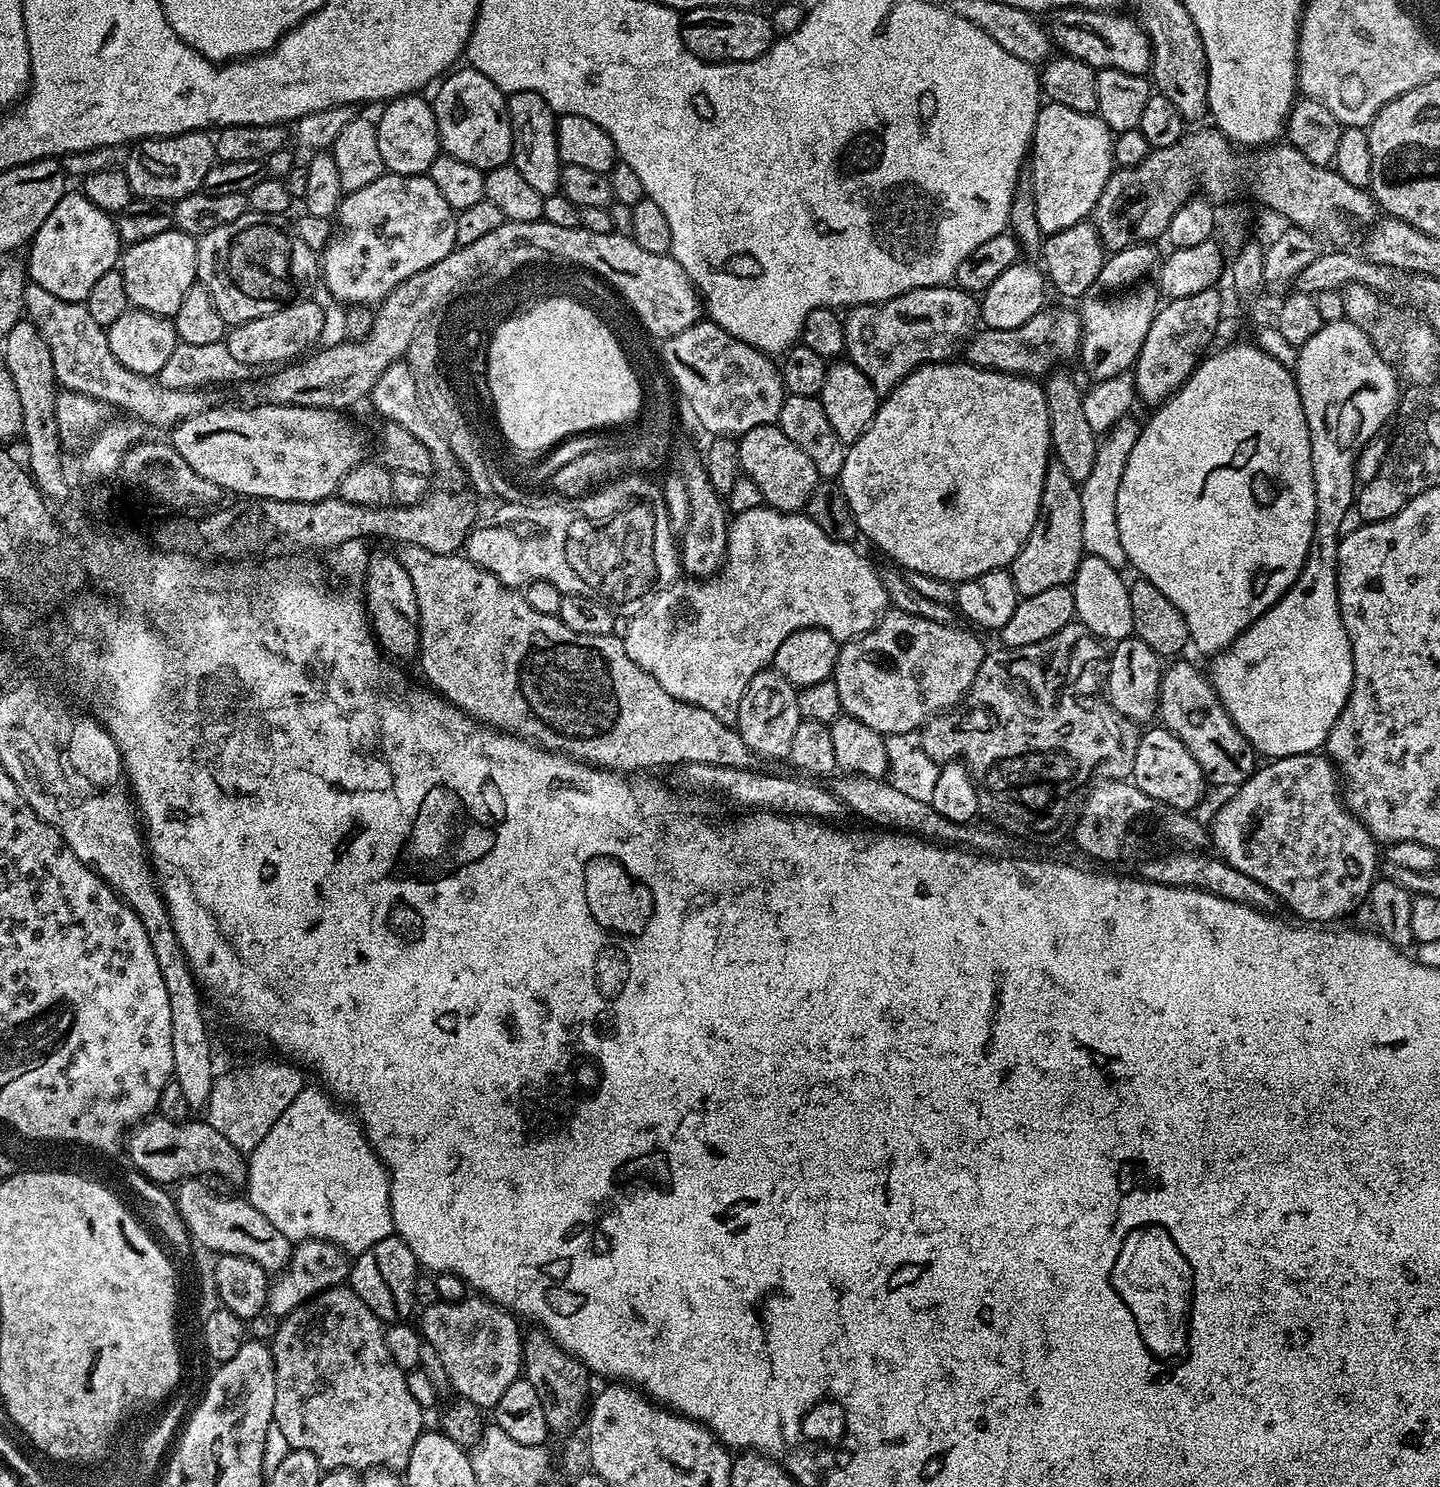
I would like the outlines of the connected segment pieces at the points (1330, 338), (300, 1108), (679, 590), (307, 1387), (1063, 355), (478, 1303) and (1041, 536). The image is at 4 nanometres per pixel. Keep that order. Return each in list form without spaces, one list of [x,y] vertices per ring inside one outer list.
[[[1345,319],[1334,322],[1333,324],[1325,324],[1323,328],[1318,330],[1318,334],[1314,334],[1314,338],[1310,338],[1310,342],[1306,342],[1301,346],[1296,354],[1294,375],[1296,378],[1296,389],[1302,402],[1302,410],[1306,414],[1306,426],[1310,434],[1312,477],[1314,478],[1314,486],[1316,487],[1316,521],[1314,522],[1314,530],[1312,531],[1312,541],[1310,542],[1308,558],[1304,561],[1304,568],[1300,571],[1299,580],[1292,583],[1291,588],[1264,615],[1257,618],[1231,646],[1225,648],[1223,652],[1219,653],[1211,661],[1211,664],[1213,664],[1212,672],[1210,671],[1212,686],[1220,696],[1220,701],[1224,703],[1224,709],[1230,714],[1234,726],[1238,726],[1238,730],[1242,730],[1244,737],[1252,743],[1253,748],[1256,749],[1261,757],[1268,756],[1264,758],[1279,758],[1282,756],[1297,756],[1298,754],[1306,754],[1307,752],[1320,752],[1327,745],[1330,730],[1334,726],[1334,722],[1338,722],[1338,718],[1342,714],[1342,710],[1348,701],[1348,695],[1352,693],[1352,683],[1354,682],[1352,647],[1350,646],[1350,638],[1346,634],[1346,626],[1340,617],[1338,586],[1336,585],[1336,579],[1338,578],[1338,546],[1342,539],[1342,529],[1345,527],[1345,525],[1343,526],[1344,519],[1347,518],[1348,512],[1350,516],[1350,513],[1353,511],[1354,501],[1358,495],[1356,464],[1360,460],[1360,455],[1363,454],[1365,448],[1379,437],[1376,435],[1383,430],[1384,423],[1391,416],[1393,419],[1394,413],[1398,408],[1398,401],[1402,395],[1402,384],[1398,379],[1396,369],[1382,358],[1382,354],[1378,352],[1372,339],[1357,324],[1351,324],[1349,320]]]
[[[305,1086],[247,1157],[246,1199],[290,1241],[325,1240],[349,1254],[359,1254],[393,1235],[392,1182],[388,1167],[372,1149],[359,1119],[351,1111],[343,1112],[341,1105],[320,1088]]]
[[[767,506],[735,513],[728,526],[728,549],[719,572],[711,578],[680,578],[673,582],[666,591],[659,592],[652,604],[627,621],[628,629],[622,632],[626,654],[630,654],[630,658],[634,658],[638,666],[645,668],[656,679],[658,686],[666,690],[666,694],[702,706],[702,710],[710,710],[714,718],[735,725],[736,707],[740,704],[750,678],[754,678],[754,674],[765,671],[771,665],[772,655],[776,653],[778,646],[782,646],[786,638],[790,638],[790,634],[800,632],[803,628],[825,628],[837,642],[847,642],[876,627],[877,620],[889,607],[888,591],[884,589],[884,583],[880,580],[878,568],[875,568],[862,553],[855,552],[854,549],[852,544],[843,544],[822,534],[822,530],[814,526],[814,522],[807,514],[780,512],[777,508]]]
[[[337,1286],[320,1293],[312,1300],[306,1301],[302,1306],[298,1306],[289,1315],[279,1321],[276,1333],[270,1339],[272,1357],[274,1358],[274,1414],[272,1422],[282,1430],[283,1436],[289,1442],[291,1449],[310,1450],[314,1458],[318,1458],[321,1469],[324,1470],[404,1470],[410,1462],[410,1454],[414,1450],[414,1442],[418,1442],[420,1433],[425,1431],[424,1416],[425,1409],[420,1408],[418,1402],[414,1400],[410,1389],[407,1386],[406,1373],[400,1369],[390,1358],[390,1350],[386,1350],[385,1323],[358,1298],[358,1294],[350,1286]]]
[[[1056,308],[1053,312],[1042,310],[1020,328],[998,330],[985,327],[977,331],[966,345],[967,363],[978,368],[991,368],[993,372],[1008,372],[1012,376],[1044,378],[1063,360],[1077,355],[1080,350],[1080,313],[1068,308]]]
[[[468,1296],[458,1303],[440,1300],[437,1304],[423,1307],[419,1316],[418,1330],[421,1337],[438,1354],[451,1388],[457,1391],[459,1397],[474,1402],[482,1410],[493,1409],[510,1383],[519,1379],[522,1372],[523,1335],[517,1317],[499,1304],[480,1296]]]
[[[1055,458],[1049,459],[1042,486],[1040,513],[1022,550],[1012,559],[1010,565],[1017,593],[1021,597],[1033,596],[1054,586],[1071,585],[1085,555],[1082,538],[1082,498],[1078,483],[1062,466],[1062,462]]]

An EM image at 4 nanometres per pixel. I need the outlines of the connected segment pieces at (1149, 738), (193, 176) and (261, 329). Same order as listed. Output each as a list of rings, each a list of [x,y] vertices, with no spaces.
[[[1155,726],[1136,744],[1136,753],[1132,756],[1131,783],[1136,785],[1142,794],[1150,794],[1158,802],[1176,808],[1180,812],[1191,813],[1192,807],[1204,796],[1206,781],[1204,772],[1194,762],[1194,754],[1169,728]]]
[[[207,131],[187,132],[177,136],[152,136],[131,145],[122,170],[130,182],[133,197],[141,200],[175,202],[201,191],[206,174],[217,163],[216,146]]]
[[[311,298],[297,300],[295,304],[274,314],[254,318],[245,324],[229,327],[226,343],[235,360],[246,363],[285,363],[303,357],[309,350],[317,347],[317,340],[322,334],[323,312]]]

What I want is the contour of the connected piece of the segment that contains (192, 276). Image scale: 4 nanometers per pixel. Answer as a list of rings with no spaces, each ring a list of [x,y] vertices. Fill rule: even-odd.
[[[173,226],[162,234],[154,234],[154,238],[146,238],[146,242],[129,244],[123,249],[118,261],[118,271],[126,282],[128,303],[132,308],[141,308],[143,312],[158,314],[159,316],[175,317],[186,290],[197,283],[196,279],[196,241],[197,237],[180,232]]]

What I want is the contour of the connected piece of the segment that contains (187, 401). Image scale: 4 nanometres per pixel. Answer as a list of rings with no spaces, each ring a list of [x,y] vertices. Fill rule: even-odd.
[[[29,283],[25,290],[24,311],[27,319],[42,334],[54,362],[56,379],[65,389],[88,395],[112,408],[125,408],[128,411],[125,413],[145,425],[153,424],[154,427],[165,430],[175,428],[186,418],[209,407],[210,400],[203,396],[203,391],[195,388],[164,388],[153,377],[126,370],[126,366],[122,366],[122,362],[118,362],[110,350],[107,331],[98,326],[94,318],[90,318],[87,303],[75,304],[63,300],[50,294],[50,290],[42,290],[42,286]]]

